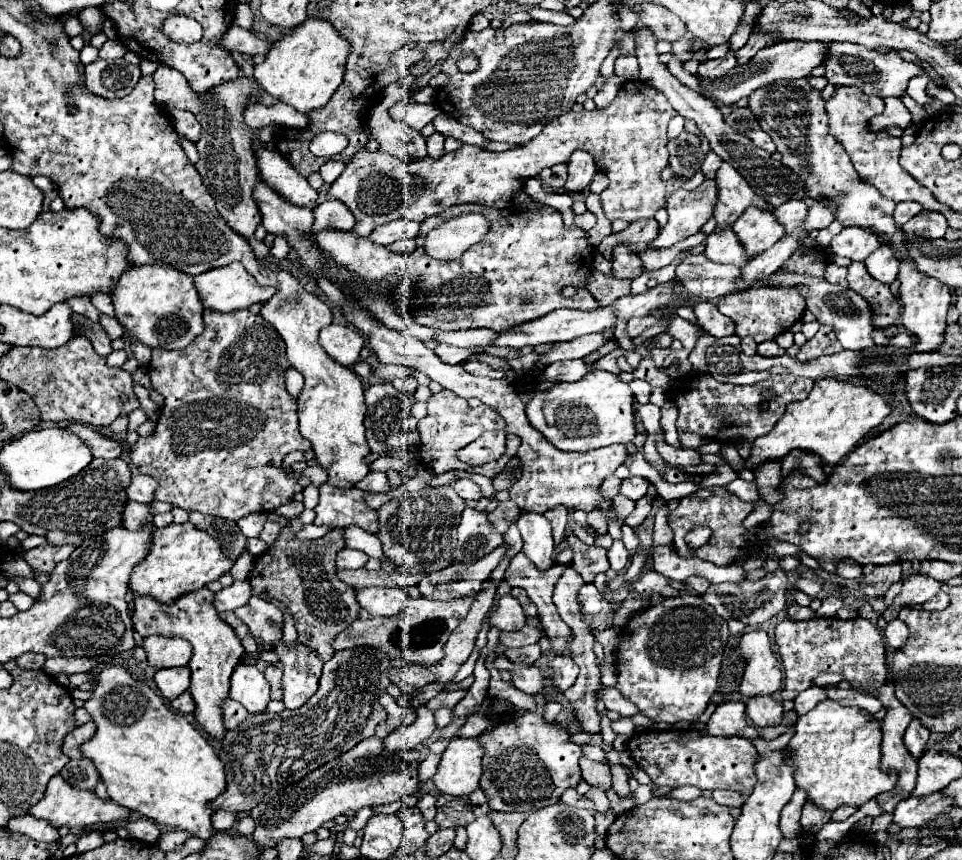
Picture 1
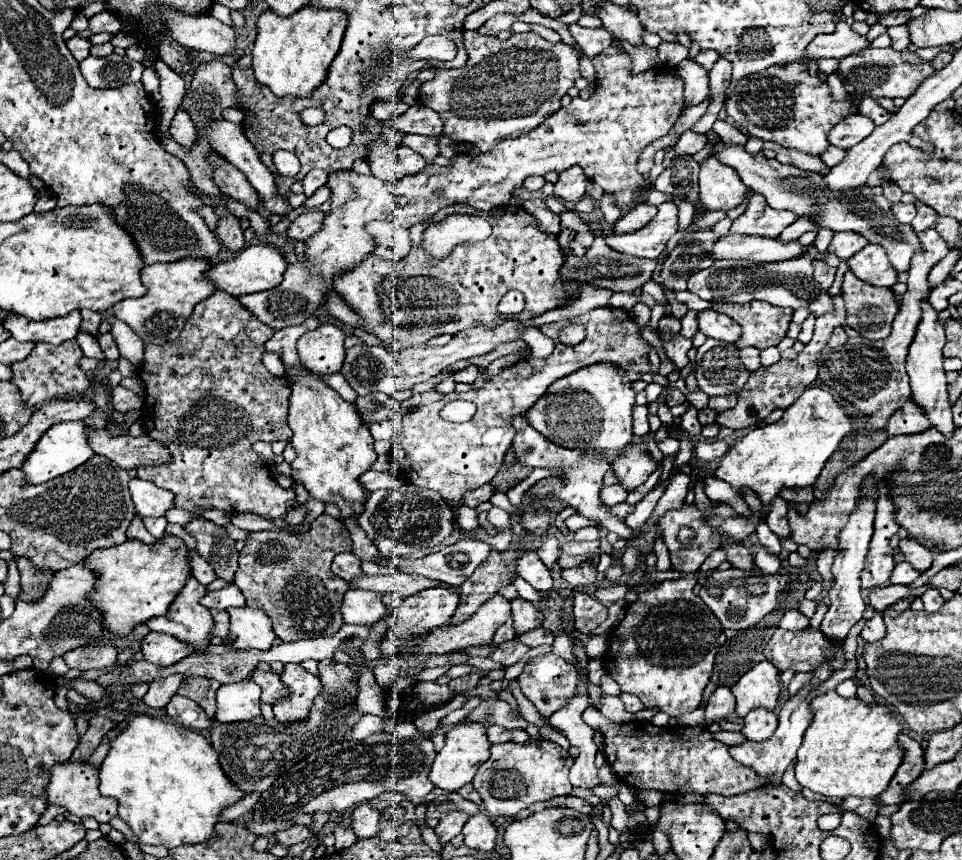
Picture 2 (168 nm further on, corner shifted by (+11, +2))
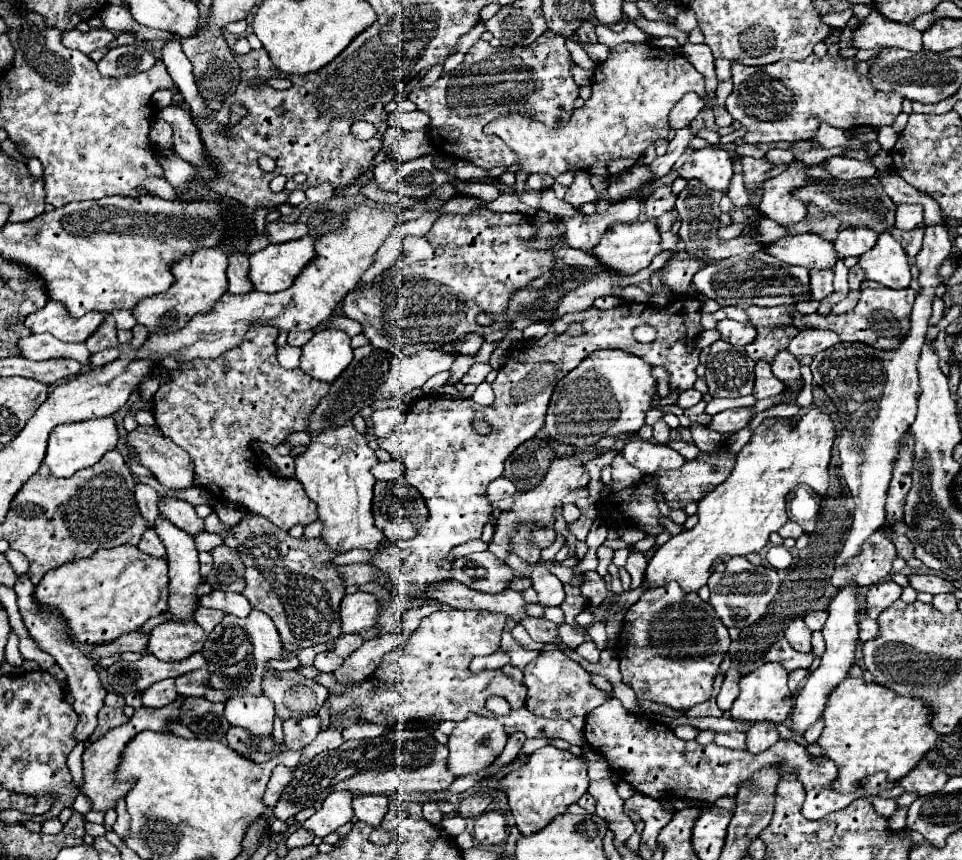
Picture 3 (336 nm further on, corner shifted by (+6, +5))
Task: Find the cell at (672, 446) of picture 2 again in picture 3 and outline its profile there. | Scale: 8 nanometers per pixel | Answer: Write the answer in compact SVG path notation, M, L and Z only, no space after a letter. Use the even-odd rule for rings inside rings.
M662 419L654 423L654 439L658 443L668 443L670 441L670 427Z

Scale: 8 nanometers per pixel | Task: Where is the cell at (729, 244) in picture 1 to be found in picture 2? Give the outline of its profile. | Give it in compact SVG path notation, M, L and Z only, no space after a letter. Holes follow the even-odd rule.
M727 234L715 240L711 248L713 260L751 260L751 262L777 262L803 254L807 248L799 242L783 244L773 238Z

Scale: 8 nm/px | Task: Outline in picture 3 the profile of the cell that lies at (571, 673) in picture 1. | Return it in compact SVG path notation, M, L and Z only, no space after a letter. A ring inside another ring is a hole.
M542 651L524 669L524 681L528 687L526 707L538 717L546 719L572 719L574 715L588 715L594 707L602 705L608 695L590 685L590 675L562 651Z

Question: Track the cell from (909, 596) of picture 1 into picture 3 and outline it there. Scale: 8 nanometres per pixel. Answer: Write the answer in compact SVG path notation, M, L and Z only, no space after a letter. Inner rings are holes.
M882 581L878 585L872 585L866 593L866 615L870 619L876 619L884 609L888 609L896 599L900 599L902 587L894 581Z

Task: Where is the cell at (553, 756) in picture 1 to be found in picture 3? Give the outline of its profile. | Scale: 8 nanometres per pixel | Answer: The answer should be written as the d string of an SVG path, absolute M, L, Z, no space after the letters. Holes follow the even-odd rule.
M546 745L534 751L530 759L520 761L516 769L510 775L506 775L500 783L508 795L510 811L516 819L520 835L532 835L538 833L544 825L548 825L554 817L564 815L564 811L570 805L578 803L578 799L588 791L590 779L586 765L578 757L574 757L570 751Z

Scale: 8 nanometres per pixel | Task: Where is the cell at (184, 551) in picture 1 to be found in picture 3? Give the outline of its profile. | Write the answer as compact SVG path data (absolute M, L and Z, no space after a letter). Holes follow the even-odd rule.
M132 545L98 549L86 559L48 571L34 589L34 601L64 617L72 641L110 643L168 609L168 563L166 559L148 557Z

